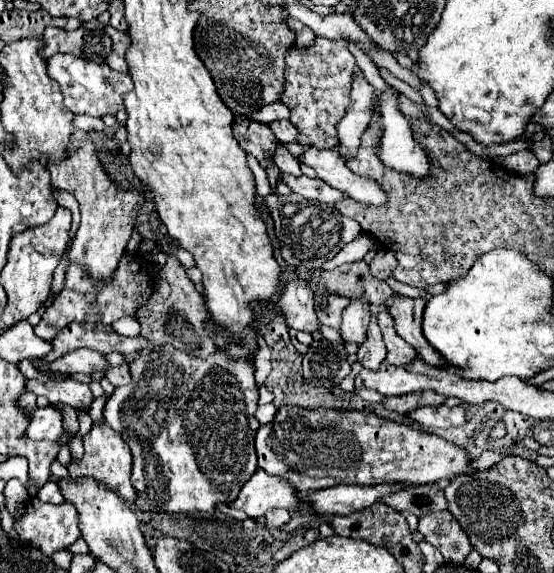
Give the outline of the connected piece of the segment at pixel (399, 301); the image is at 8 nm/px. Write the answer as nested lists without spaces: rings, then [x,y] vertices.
[[[401,295],[393,297],[387,303],[387,311],[395,319],[397,333],[407,343],[411,343],[411,347],[415,347],[419,357],[429,365],[451,369],[451,365],[443,365],[443,357],[439,357],[439,353],[435,353],[435,349],[431,349],[431,345],[427,345],[427,339],[423,337],[423,309],[425,309],[423,299],[411,299]]]

